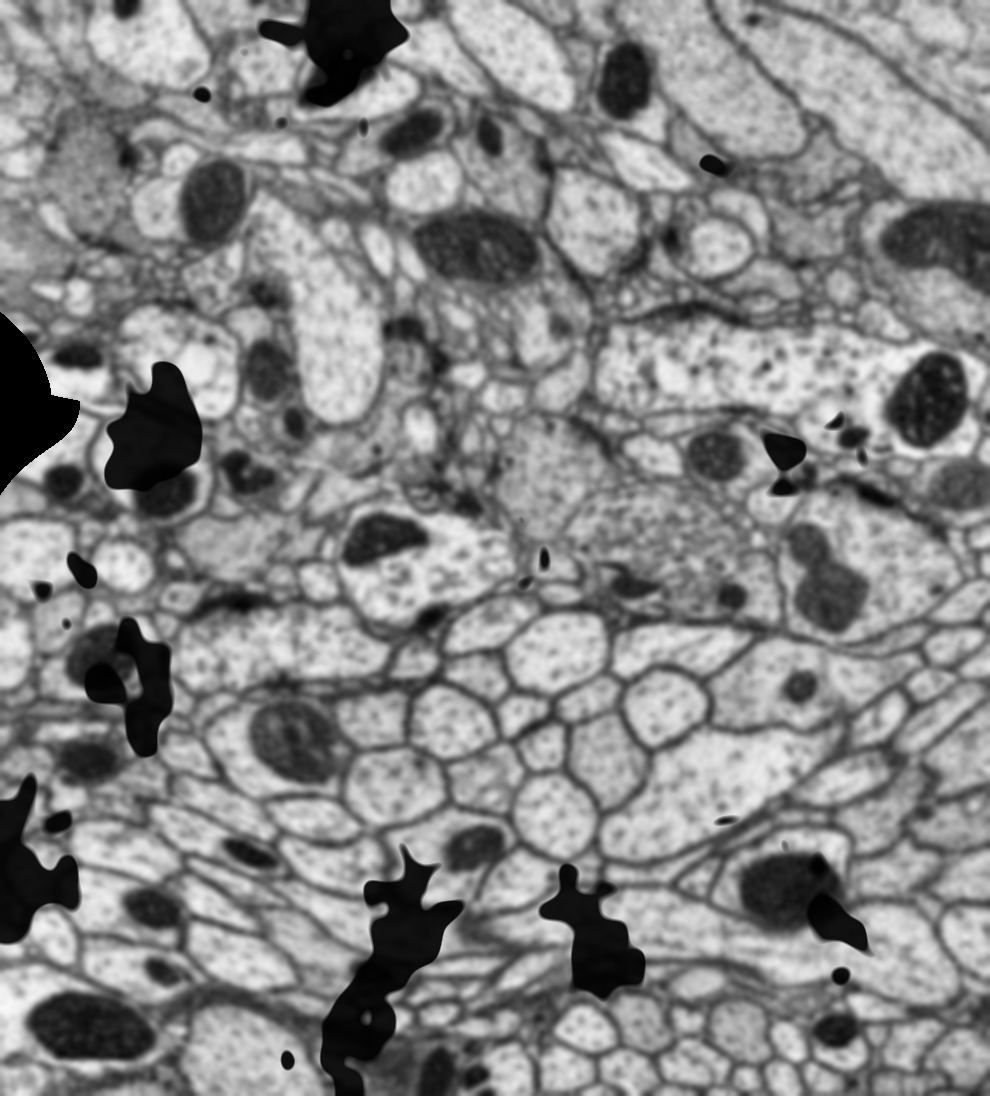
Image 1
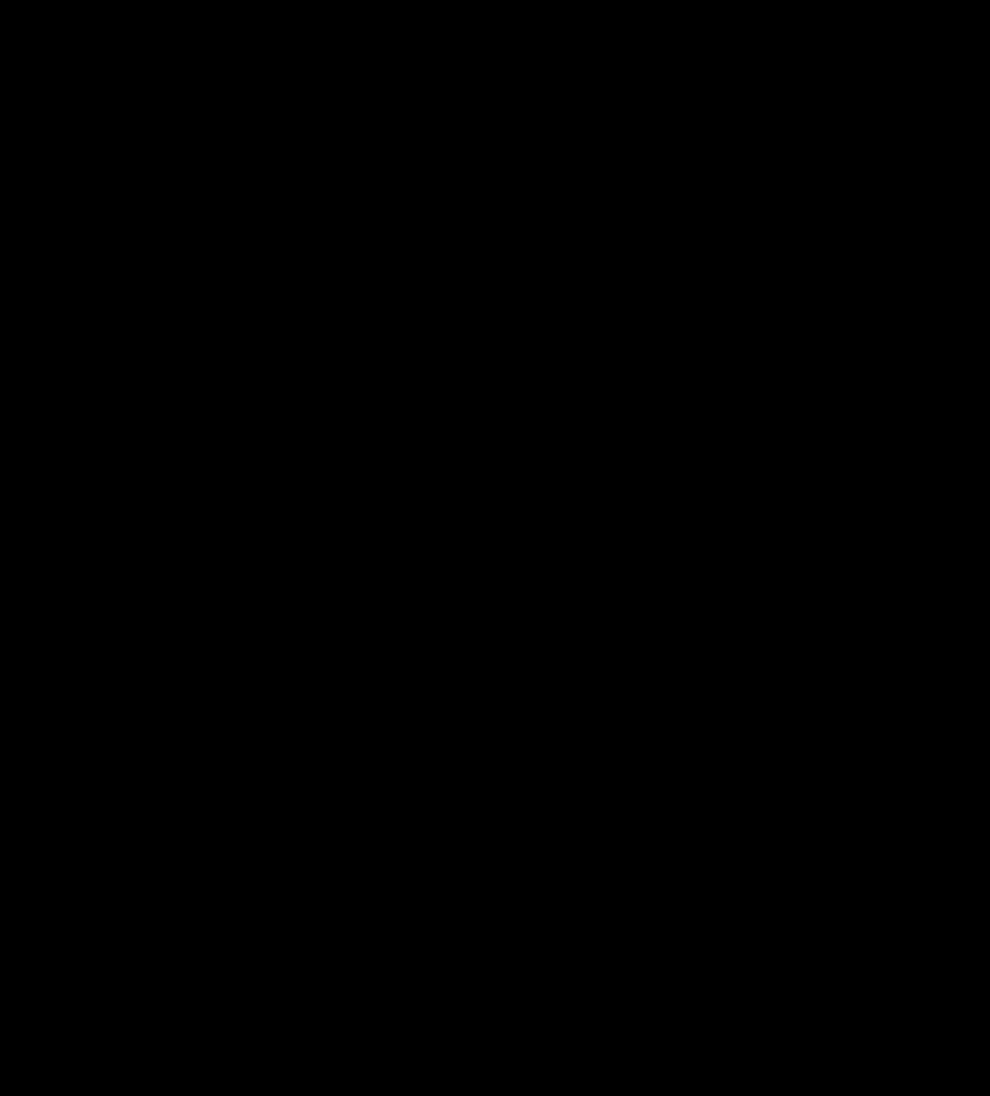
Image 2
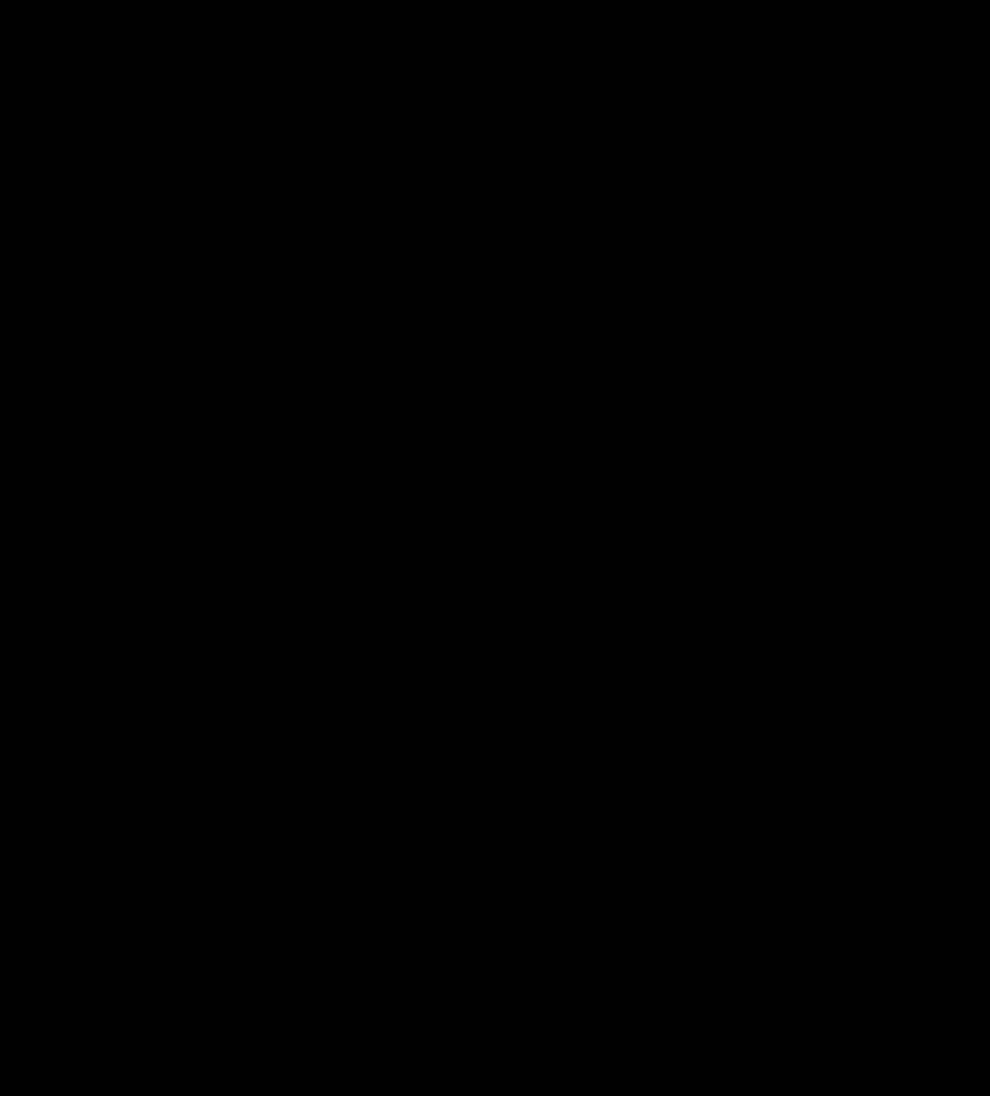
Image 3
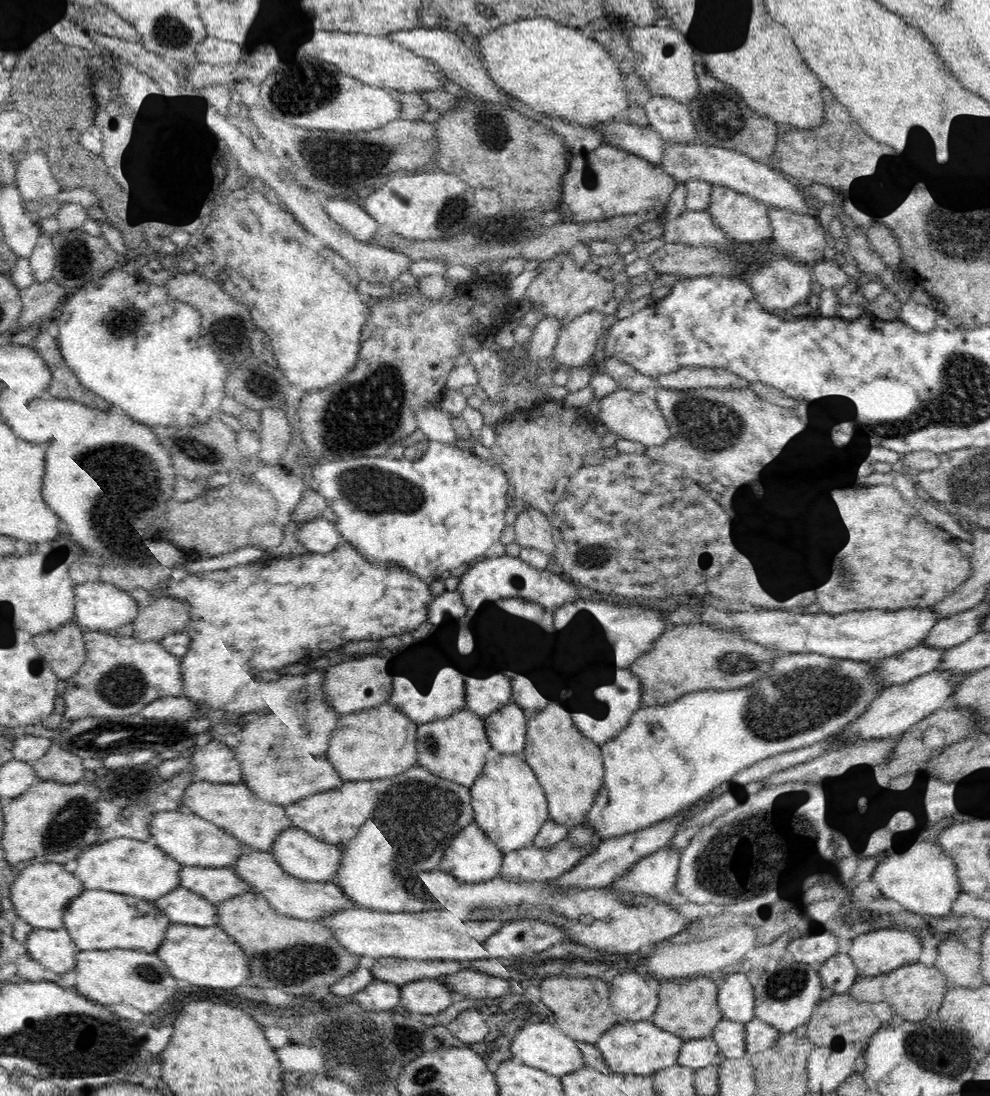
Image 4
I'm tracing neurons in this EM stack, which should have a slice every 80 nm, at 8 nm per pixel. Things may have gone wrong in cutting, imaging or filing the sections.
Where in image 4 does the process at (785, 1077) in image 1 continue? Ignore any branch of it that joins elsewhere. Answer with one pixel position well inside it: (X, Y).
(732, 1038)

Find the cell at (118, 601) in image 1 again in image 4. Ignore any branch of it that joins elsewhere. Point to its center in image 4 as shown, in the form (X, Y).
(161, 617)

